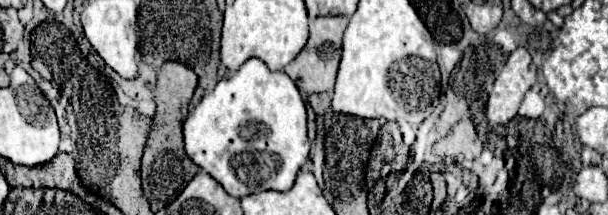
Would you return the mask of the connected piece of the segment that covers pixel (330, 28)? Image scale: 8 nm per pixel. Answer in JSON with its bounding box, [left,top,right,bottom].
[284,17,348,99]

